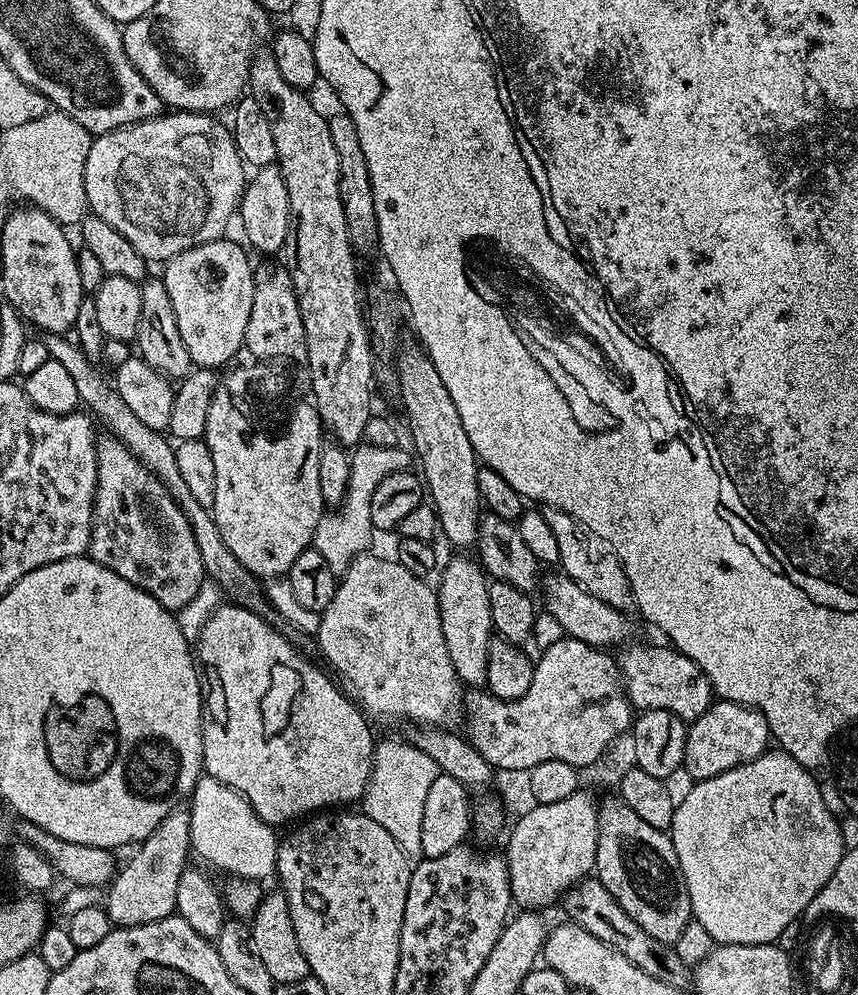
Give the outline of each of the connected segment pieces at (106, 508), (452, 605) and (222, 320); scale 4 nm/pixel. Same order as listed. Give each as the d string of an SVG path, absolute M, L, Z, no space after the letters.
M112 435L99 437L96 446L98 462L98 482L96 483L96 504L92 507L92 543L90 558L118 574L118 578L126 578L134 586L138 586L146 594L150 594L163 608L175 614L182 606L193 601L194 594L206 583L206 575L199 554L198 543L195 542L194 530L186 514L182 512L166 486L151 472L139 458Z
M460 556L439 573L438 599L442 618L442 638L446 638L446 650L450 650L450 662L463 685L482 688L487 685L488 644L494 639L490 610L489 577L475 559Z
M228 239L199 244L163 265L162 279L166 294L170 294L170 302L174 305L174 315L178 318L178 334L182 334L182 342L186 342L186 350L190 350L190 358L196 368L223 369L223 364L234 359L236 351L244 348L246 322L250 322L250 306L254 302L254 264L248 261L243 243L235 244Z

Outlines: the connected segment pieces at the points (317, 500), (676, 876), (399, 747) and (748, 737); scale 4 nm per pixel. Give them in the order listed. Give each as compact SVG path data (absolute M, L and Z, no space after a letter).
M252 362L249 368L227 372L219 377L216 393L212 395L202 437L210 446L216 471L211 516L216 520L222 542L248 572L256 578L284 578L290 566L294 566L294 558L315 541L316 527L326 511L322 486L318 486L318 454L322 447L320 416L307 399L295 400L288 396L285 377L275 367Z
M619 798L608 800L605 804L601 803L596 817L598 818L598 850L596 851L596 866L594 869L595 879L600 880L602 886L606 886L606 890L610 890L610 894L614 894L618 906L622 906L622 910L626 910L626 914L630 914L630 918L634 918L634 922L638 922L638 926L642 926L642 930L646 930L646 934L650 934L650 938L658 938L658 942L675 945L676 940L686 930L689 921L693 919L693 914L690 906L690 894L686 890L686 882L680 869L678 854L672 845L671 835L665 829L650 826L650 822L642 822L642 818L638 818L638 814L634 814L634 810L630 810L630 806L626 806L624 801Z
M384 740L375 745L372 749L372 776L368 780L368 789L364 791L362 797L362 811L365 816L374 818L394 842L402 850L402 854L407 856L409 861L416 862L424 856L422 850L422 809L426 807L426 793L430 790L430 785L434 783L434 778L438 778L442 773L440 768L422 750L418 750L415 743L403 744L400 740Z
M717 699L708 707L706 714L688 724L683 771L689 772L693 781L714 778L726 770L734 770L738 765L758 758L769 748L768 723L759 710Z

